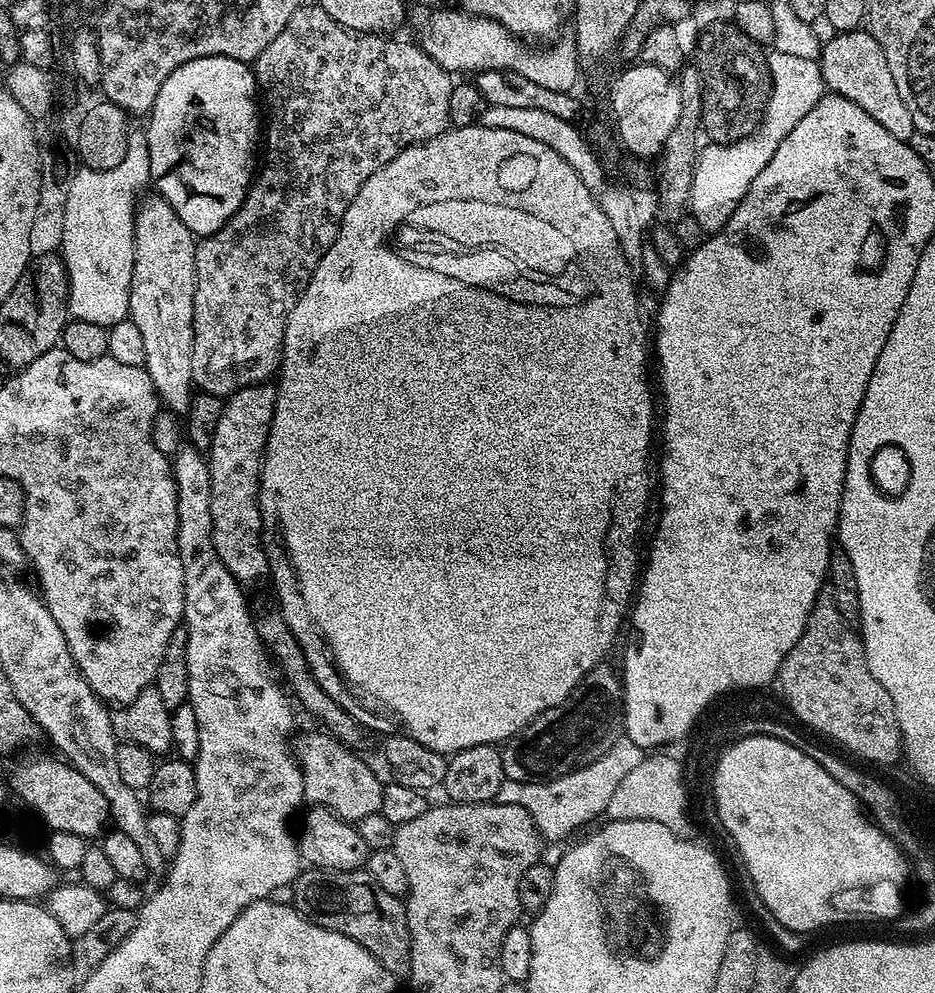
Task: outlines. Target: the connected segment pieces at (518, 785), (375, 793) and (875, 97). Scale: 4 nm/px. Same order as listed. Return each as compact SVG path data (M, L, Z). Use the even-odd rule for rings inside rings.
M621 738L602 758L579 768L577 772L571 772L569 776L551 780L548 784L505 779L502 790L498 790L495 803L522 806L522 810L526 810L530 818L534 818L534 826L545 841L564 842L571 832L578 831L583 824L588 824L591 820L599 821L599 816L603 817L607 813L614 790L622 782L622 778L626 777L627 772L642 762L645 755L645 749L640 748L634 741Z
M323 730L304 732L295 737L294 751L304 779L304 798L309 805L330 809L335 816L358 822L380 811L384 784L376 772L347 744L341 744Z
M867 30L838 32L829 37L823 41L818 59L825 89L842 98L850 98L850 102L854 102L854 106L862 106L874 122L886 126L894 138L909 141L917 132L914 114L910 114L906 102L902 102L902 94L898 94L898 82L894 82L894 74L890 74L890 66L886 66L882 46L878 46Z

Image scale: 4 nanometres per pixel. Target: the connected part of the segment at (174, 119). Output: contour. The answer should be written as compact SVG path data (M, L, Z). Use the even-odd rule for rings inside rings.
M225 56L198 58L178 66L158 90L146 127L151 183L197 238L216 233L240 209L252 185L257 167L256 139L262 136L262 112L260 116L256 100L258 104L255 71L245 61Z

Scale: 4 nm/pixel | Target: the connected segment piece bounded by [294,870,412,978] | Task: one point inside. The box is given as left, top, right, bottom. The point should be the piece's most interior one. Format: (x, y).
(349, 902)

